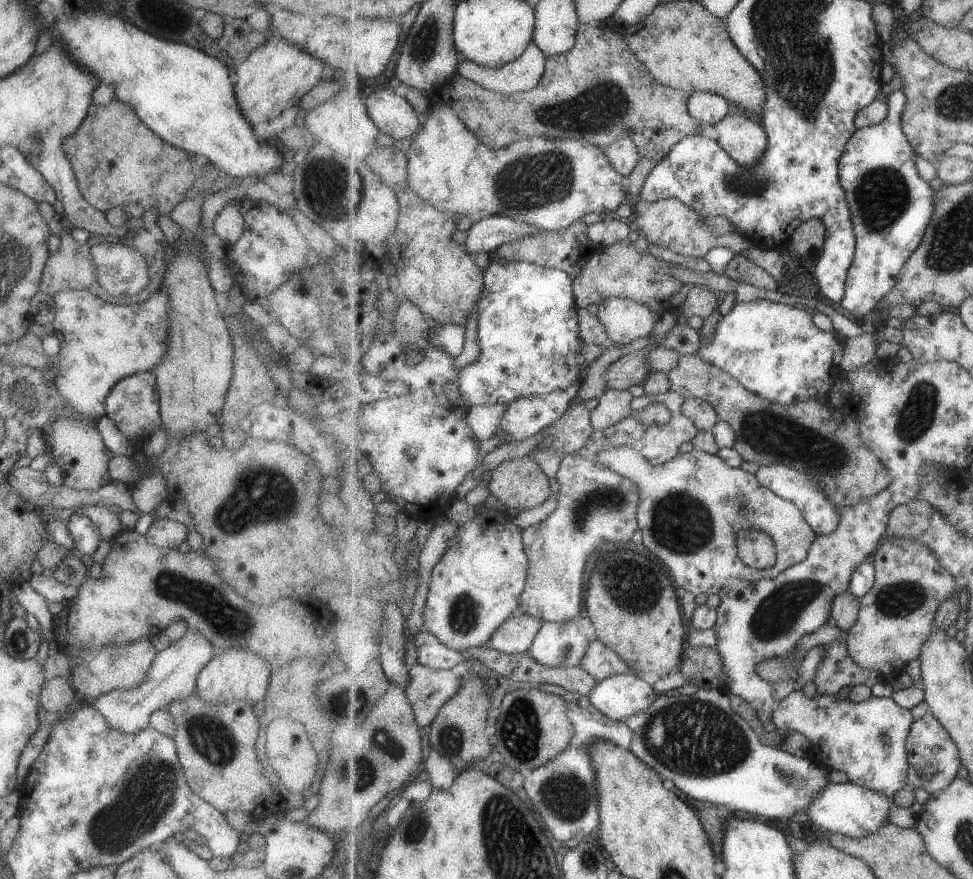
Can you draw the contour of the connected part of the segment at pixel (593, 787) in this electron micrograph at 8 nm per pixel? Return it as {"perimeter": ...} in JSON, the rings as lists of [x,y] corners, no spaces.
{"perimeter":[[[591,743],[569,745],[558,757],[538,769],[533,769],[525,777],[523,784],[539,818],[559,842],[589,836],[602,825],[602,815],[599,814],[601,794],[597,786],[597,772],[591,762]]]}

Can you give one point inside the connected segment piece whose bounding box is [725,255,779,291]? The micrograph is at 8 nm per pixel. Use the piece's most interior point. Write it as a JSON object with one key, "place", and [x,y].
{"place":[741,268]}

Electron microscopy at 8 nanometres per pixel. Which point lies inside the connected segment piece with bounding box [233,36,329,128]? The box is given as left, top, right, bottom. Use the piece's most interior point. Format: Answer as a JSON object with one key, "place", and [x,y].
{"place":[274,77]}

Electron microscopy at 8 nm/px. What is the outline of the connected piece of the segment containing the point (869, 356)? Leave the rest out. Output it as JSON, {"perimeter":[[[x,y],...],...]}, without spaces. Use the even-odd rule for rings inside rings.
{"perimeter":[[[866,332],[861,336],[847,339],[842,365],[840,366],[842,372],[846,375],[851,374],[853,370],[857,370],[857,368],[875,360],[875,354],[877,354],[877,348],[879,348],[879,343],[877,343],[875,334]]]}

